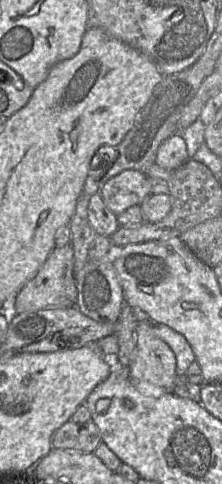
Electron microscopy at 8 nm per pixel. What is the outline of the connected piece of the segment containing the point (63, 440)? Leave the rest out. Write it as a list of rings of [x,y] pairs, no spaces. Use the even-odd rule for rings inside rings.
[[[70,420],[54,433],[52,448],[94,453],[101,442],[101,434],[92,420],[85,423],[74,423]]]

